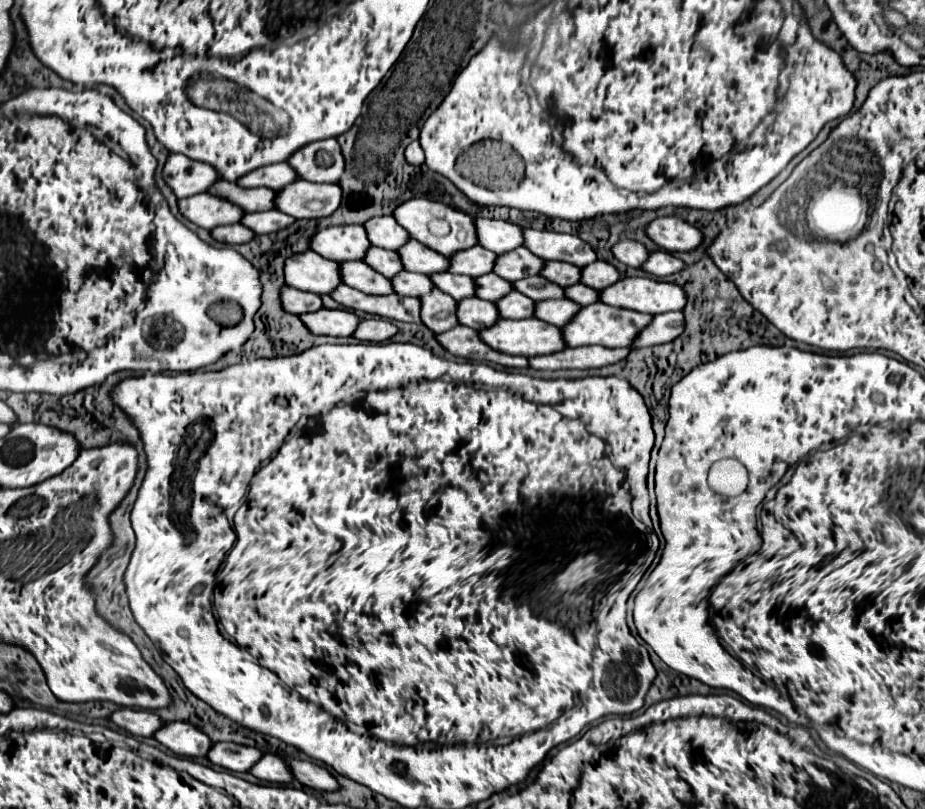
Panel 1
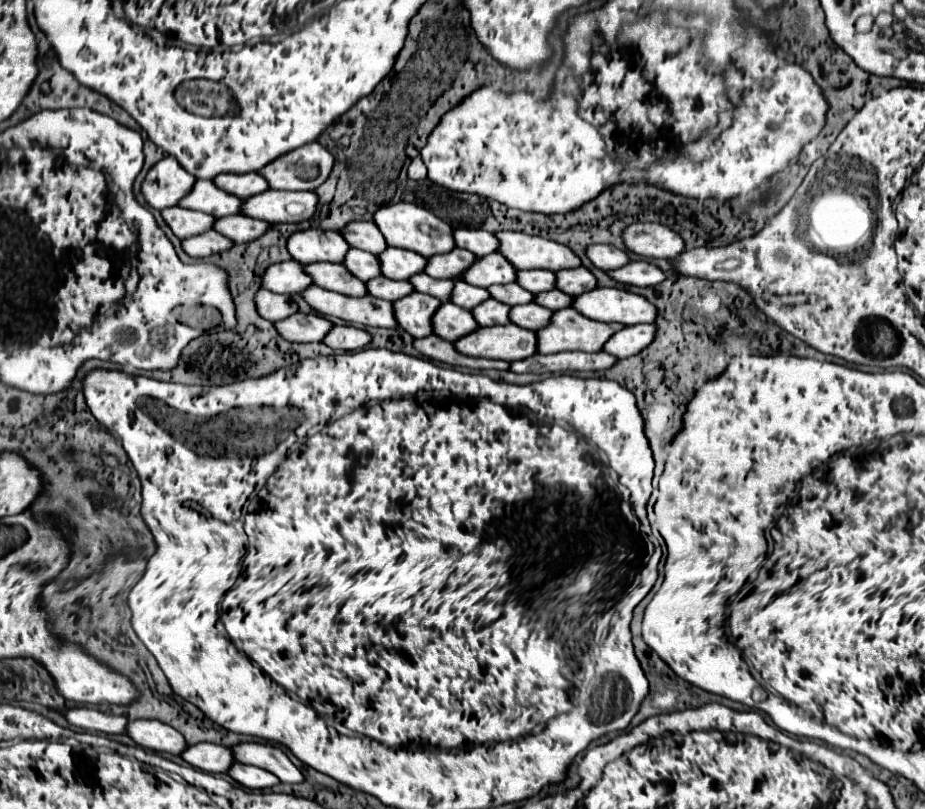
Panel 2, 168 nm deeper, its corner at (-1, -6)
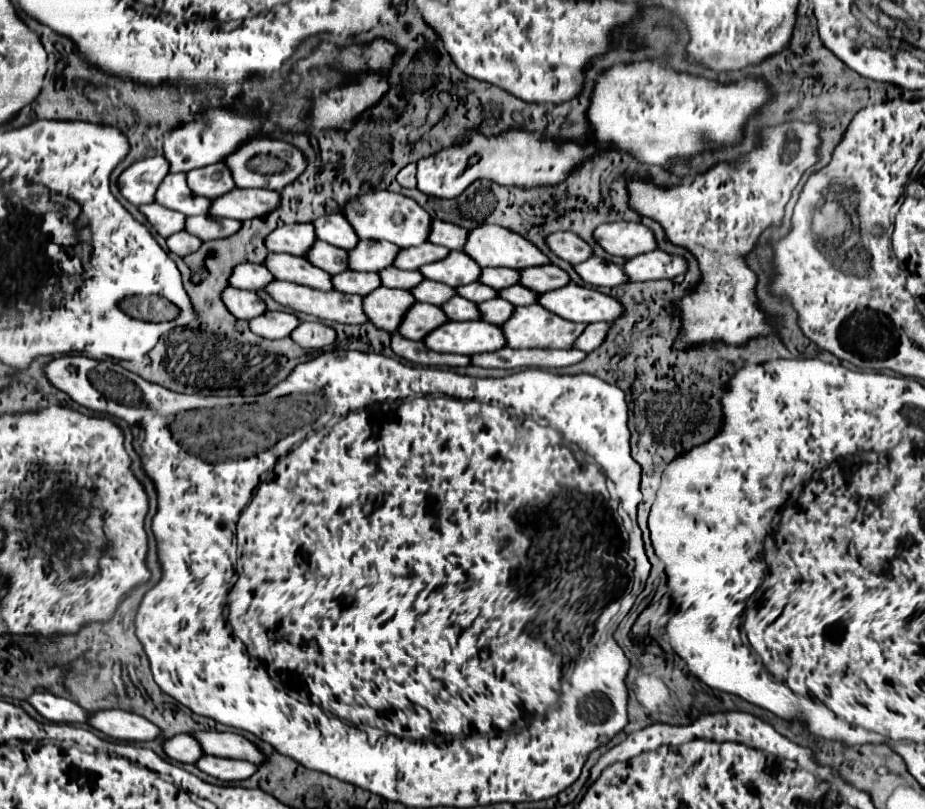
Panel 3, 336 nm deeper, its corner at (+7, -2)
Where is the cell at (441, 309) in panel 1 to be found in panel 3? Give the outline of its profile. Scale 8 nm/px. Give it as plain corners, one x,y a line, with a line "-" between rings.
380,286
362,298
362,310
368,322
392,334
400,326
402,314
406,314
410,304
414,302
416,300
408,290
394,290

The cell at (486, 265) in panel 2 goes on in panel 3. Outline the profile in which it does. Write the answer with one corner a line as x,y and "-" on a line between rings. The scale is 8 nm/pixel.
452,250
446,258
442,258
442,262
430,262
426,266
422,266
418,270
426,280
434,280
434,282
442,282
446,286
462,286
462,284
470,284
478,280
480,268
478,264
468,258
466,254

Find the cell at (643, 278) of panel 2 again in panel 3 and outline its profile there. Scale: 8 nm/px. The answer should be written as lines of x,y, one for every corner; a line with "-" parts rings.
592,256
580,264
572,266
576,274
590,286
618,286
626,282
626,274
622,274
622,268
610,262
604,262
598,256

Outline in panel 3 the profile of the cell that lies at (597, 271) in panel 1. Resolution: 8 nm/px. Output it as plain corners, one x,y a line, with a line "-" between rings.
542,264
542,266
532,266
532,268
520,270
520,284
536,294
544,294
550,290
562,288
568,282
570,282
568,274
552,264

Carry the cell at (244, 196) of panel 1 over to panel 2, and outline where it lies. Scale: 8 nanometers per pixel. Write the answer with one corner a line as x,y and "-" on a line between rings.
198,180
194,184
194,190
178,202
182,208
194,208
200,212
214,214
216,218
230,216
230,214
242,214
242,204
244,200
218,188
212,180

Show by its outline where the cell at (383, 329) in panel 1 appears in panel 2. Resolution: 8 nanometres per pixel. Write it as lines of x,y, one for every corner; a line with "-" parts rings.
334,326
330,334
324,338
324,344
340,350
360,350
372,342
372,336
356,326

